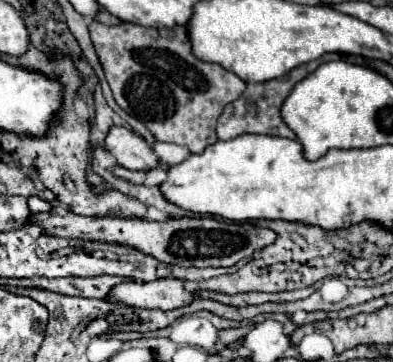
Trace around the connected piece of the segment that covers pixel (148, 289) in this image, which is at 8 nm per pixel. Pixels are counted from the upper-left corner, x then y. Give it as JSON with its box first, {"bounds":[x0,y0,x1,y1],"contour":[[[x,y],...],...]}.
{"bounds":[105,279,193,311],"contour":[[[155,279],[149,283],[139,283],[139,281],[119,283],[107,293],[105,301],[125,303],[139,309],[171,311],[187,305],[191,297],[193,293],[189,293],[183,287],[181,279]]]}

